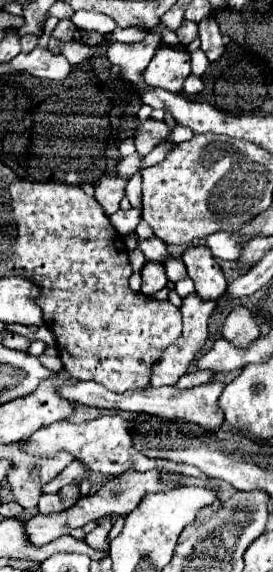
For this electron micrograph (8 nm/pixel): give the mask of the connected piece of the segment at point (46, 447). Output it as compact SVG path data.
M103 415L87 423L71 423L57 421L49 427L39 429L29 439L21 441L21 451L33 457L55 457L59 451L67 451L73 459L85 463L91 471L97 473L123 473L127 469L146 472L155 468L163 469L164 461L149 459L133 449L133 421L123 419L119 415Z

